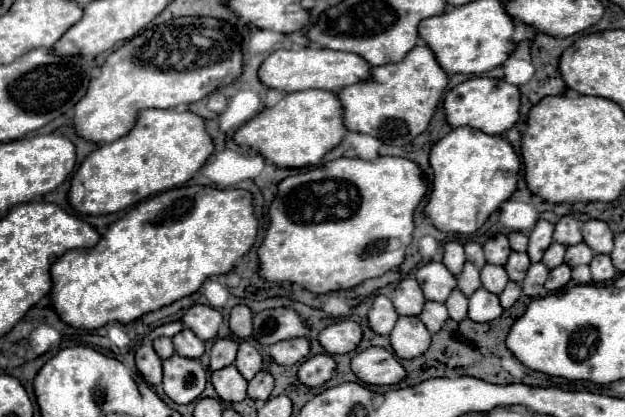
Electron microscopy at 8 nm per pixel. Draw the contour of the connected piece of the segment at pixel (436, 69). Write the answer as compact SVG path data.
M427 45L413 47L403 61L369 69L369 79L339 89L343 125L349 131L371 135L385 145L407 145L423 133L447 87L447 73L435 61Z

